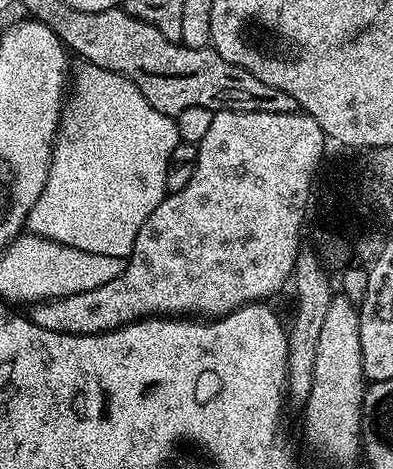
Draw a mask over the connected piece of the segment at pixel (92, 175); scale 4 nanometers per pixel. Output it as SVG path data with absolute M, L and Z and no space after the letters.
M80 64L76 75L70 78L70 93L60 112L60 125L56 127L46 184L42 196L38 196L34 208L30 208L27 229L84 252L127 259L134 248L138 228L146 224L146 216L166 197L168 166L179 143L175 121L158 112L130 79L106 68Z

